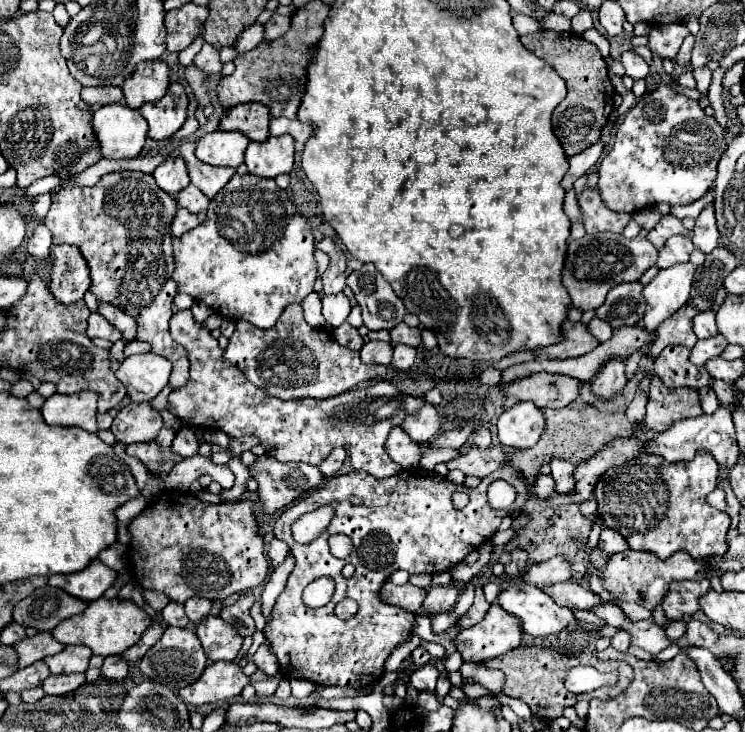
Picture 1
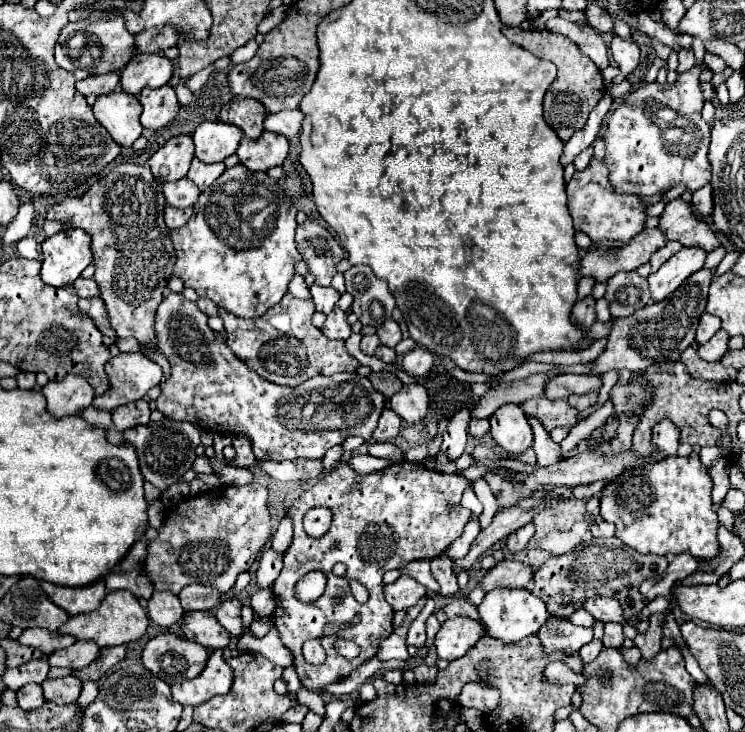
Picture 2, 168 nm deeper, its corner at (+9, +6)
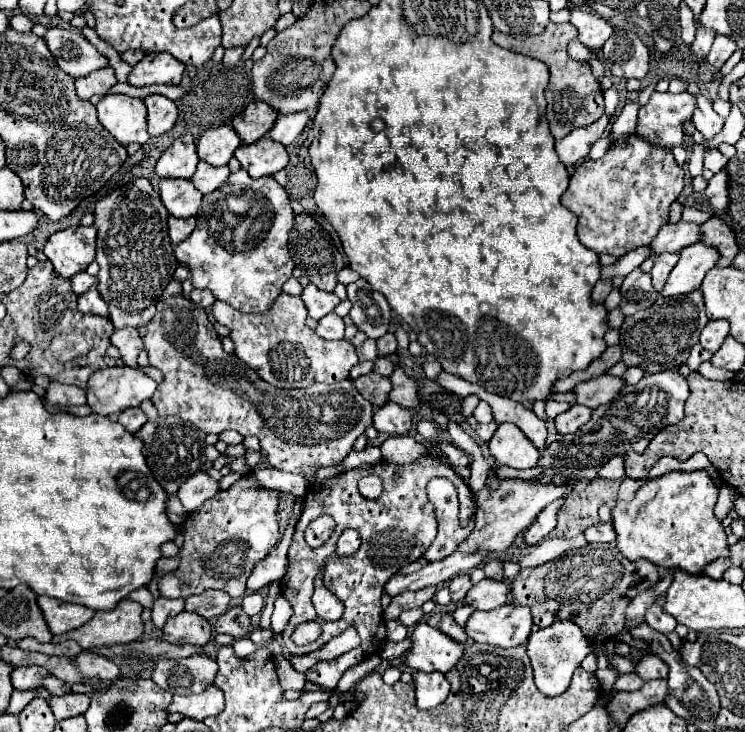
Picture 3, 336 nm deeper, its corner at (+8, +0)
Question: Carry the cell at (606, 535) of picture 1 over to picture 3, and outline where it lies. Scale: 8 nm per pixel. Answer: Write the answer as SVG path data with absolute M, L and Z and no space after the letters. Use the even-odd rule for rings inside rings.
M599 522L593 524L585 530L585 538L591 543L611 543L615 542L615 530L611 522Z

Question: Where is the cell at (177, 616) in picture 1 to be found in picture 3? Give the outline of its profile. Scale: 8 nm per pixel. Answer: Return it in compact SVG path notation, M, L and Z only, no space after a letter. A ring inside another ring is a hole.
M157 598L155 600L155 606L153 606L153 624L157 628L163 628L163 624L177 616L179 612L183 612L185 608L185 600L183 598L177 598L177 600L169 600L169 598Z

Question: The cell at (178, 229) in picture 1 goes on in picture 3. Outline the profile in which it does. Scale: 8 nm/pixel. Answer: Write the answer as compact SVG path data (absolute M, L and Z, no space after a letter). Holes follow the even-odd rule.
M169 218L169 238L171 238L171 244L179 244L183 242L193 230L195 230L195 224L197 220L195 218L187 218L187 220L181 220L181 218Z

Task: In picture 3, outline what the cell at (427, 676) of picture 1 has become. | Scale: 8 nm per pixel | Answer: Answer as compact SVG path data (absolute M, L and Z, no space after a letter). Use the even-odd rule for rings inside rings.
M415 672L415 688L417 688L417 706L419 708L435 708L449 694L449 682L443 672Z

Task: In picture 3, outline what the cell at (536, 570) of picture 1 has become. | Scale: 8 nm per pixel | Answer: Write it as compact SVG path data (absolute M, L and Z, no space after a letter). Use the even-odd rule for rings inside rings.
M481 580L475 584L461 604L473 606L475 610L493 610L509 602L509 590L507 582L495 582L495 580Z

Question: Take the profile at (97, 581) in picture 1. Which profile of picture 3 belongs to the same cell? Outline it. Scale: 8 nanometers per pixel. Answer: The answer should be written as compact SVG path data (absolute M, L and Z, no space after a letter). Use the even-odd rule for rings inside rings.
M37 596L37 604L45 616L45 622L51 634L65 634L89 622L93 618L93 610L87 610L79 604L69 604L51 596Z

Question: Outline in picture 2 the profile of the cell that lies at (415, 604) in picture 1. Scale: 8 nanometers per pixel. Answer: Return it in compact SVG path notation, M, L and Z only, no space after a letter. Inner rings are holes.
M400 576L396 582L384 586L384 596L386 596L388 604L394 610L406 610L406 608L410 608L410 606L418 604L418 600L422 596L426 596L426 594L428 594L426 586L422 586L420 582L416 582L410 576Z

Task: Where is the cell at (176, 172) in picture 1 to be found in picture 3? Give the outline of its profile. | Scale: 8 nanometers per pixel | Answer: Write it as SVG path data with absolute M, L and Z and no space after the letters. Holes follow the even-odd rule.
M191 134L179 136L159 158L157 176L161 178L191 178L197 168L197 148Z

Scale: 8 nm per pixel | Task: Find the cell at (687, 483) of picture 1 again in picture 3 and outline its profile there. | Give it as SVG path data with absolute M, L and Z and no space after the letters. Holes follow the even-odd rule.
M705 470L669 472L647 480L631 502L619 500L613 508L613 526L617 532L615 544L619 552L631 562L643 558L667 570L681 568L695 576L703 574L707 564L721 556L729 556L727 534L713 514L717 494L719 488Z

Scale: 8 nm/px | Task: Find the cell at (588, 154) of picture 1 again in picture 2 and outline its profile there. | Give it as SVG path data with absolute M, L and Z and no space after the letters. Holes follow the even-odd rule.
M604 94L604 98L596 104L594 112L590 112L586 128L582 128L582 132L576 132L564 144L564 152L562 152L562 158L560 158L562 166L568 166L582 150L586 150L588 146L592 146L592 142L598 138L598 132L600 132L600 126L602 126L602 118L604 118L604 114L610 108L612 108L612 98L608 94Z

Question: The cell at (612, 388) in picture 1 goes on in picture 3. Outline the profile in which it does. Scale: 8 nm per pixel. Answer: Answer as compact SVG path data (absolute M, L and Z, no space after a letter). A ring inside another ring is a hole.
M575 404L571 406L571 410L563 412L557 416L557 422L555 422L555 428L559 434L567 434L567 432L573 432L575 428L579 428L581 424L585 424L591 416L591 408L585 408L581 404Z

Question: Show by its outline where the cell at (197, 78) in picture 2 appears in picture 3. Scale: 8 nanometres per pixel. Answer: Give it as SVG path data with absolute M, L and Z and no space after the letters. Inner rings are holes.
M245 46L227 48L227 50L225 50L225 56L223 56L223 64L225 64L225 66L235 66L235 64L241 60L243 52L245 52Z

